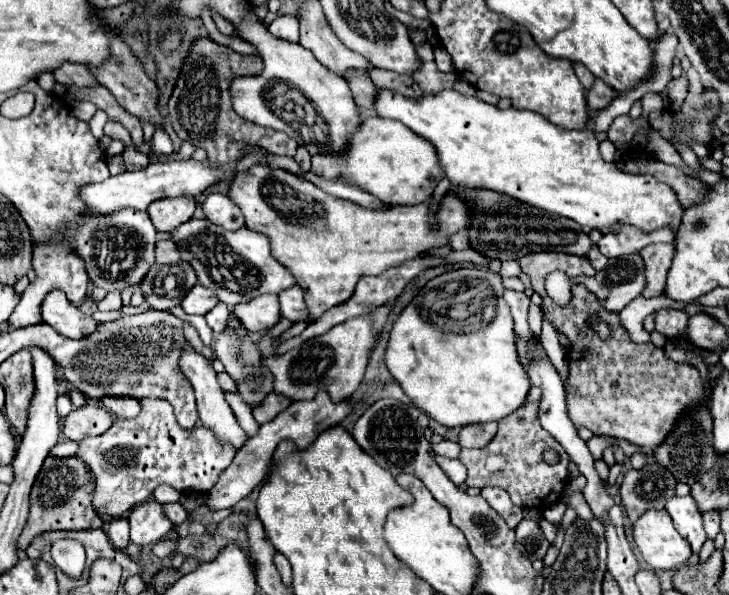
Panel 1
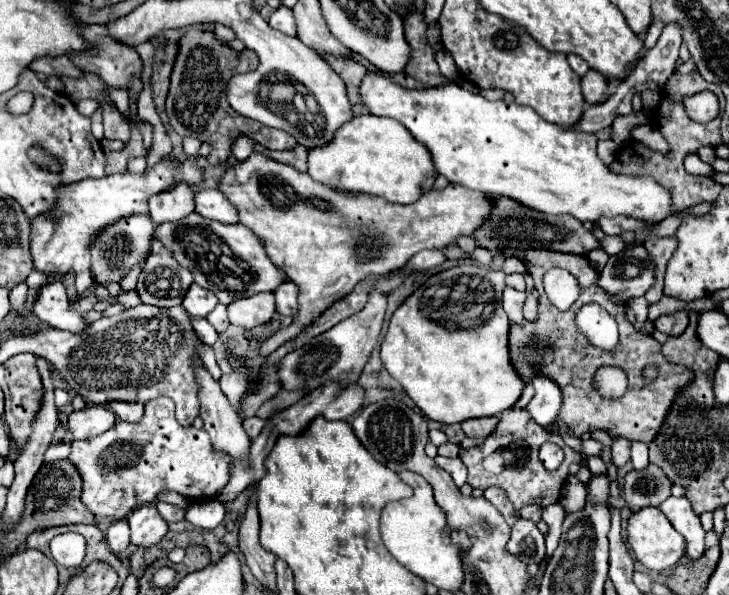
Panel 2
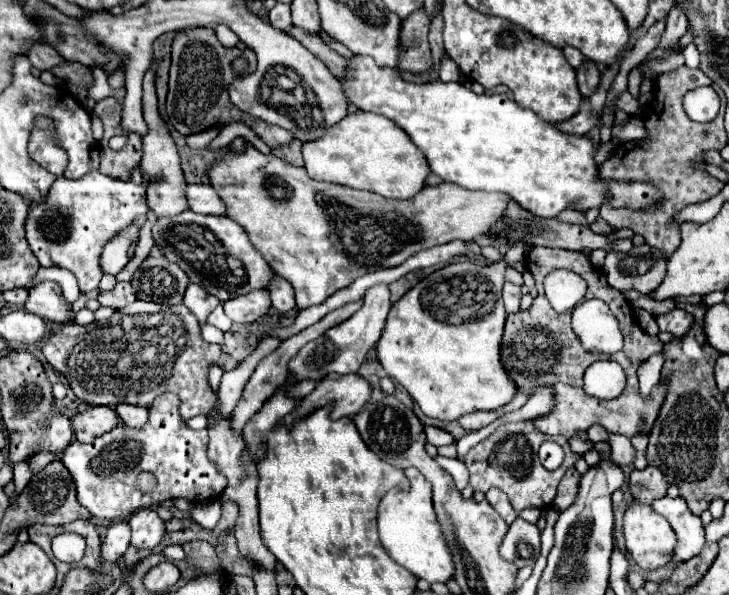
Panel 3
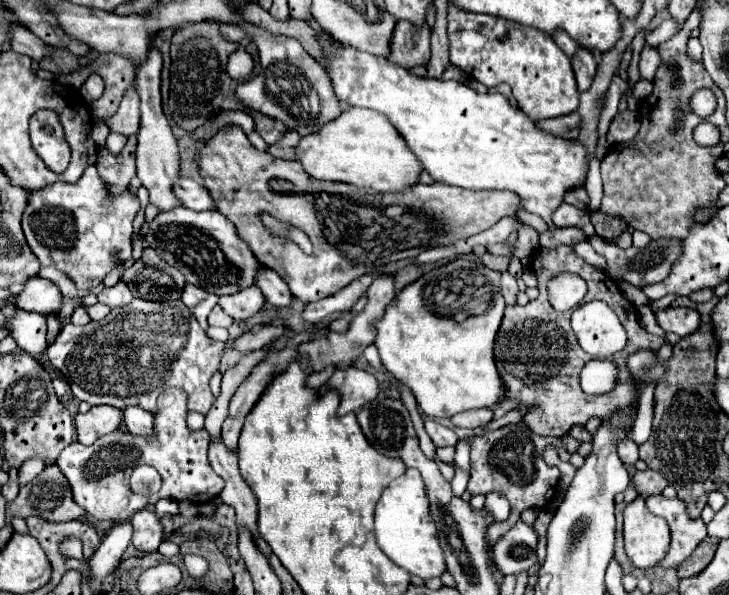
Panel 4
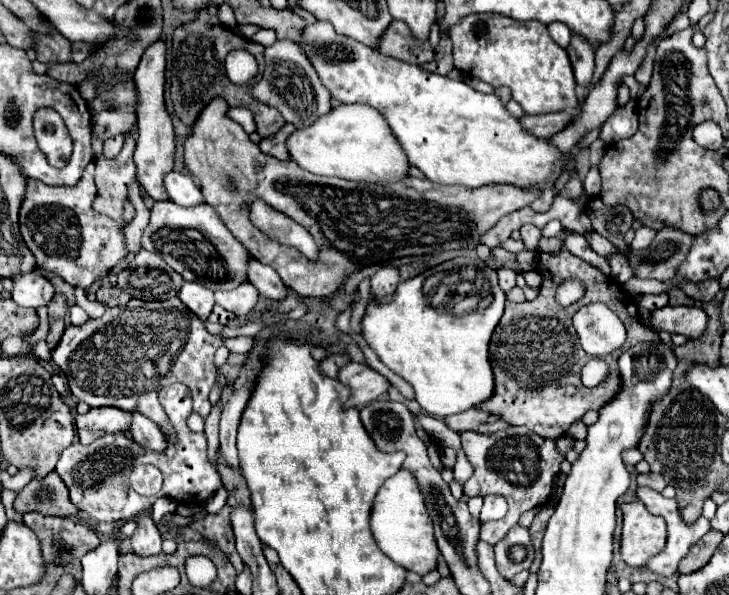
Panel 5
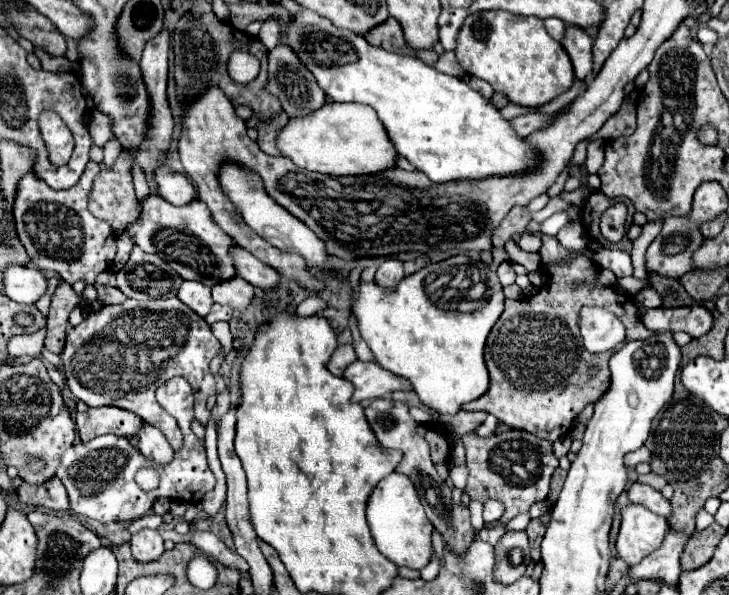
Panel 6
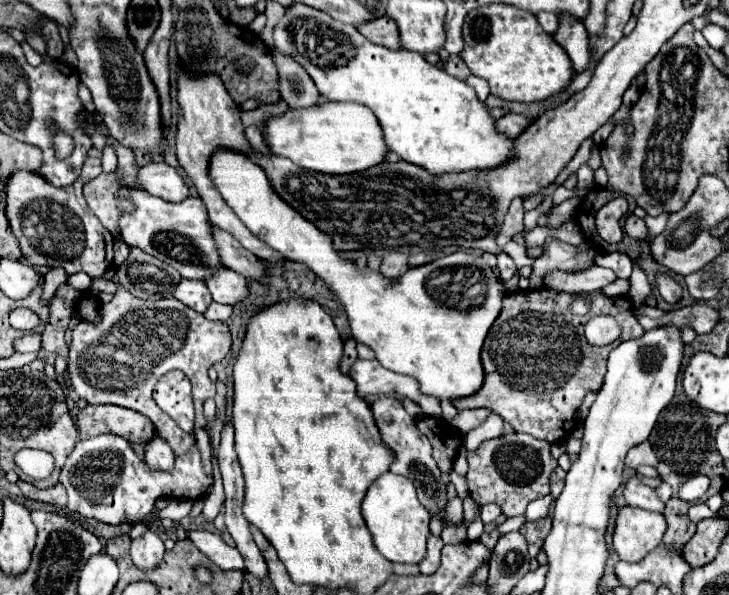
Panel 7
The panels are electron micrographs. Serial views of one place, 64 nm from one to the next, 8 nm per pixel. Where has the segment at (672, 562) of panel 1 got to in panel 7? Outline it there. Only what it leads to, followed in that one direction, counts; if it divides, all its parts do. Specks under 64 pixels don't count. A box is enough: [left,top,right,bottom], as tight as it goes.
[614,506,666,562]

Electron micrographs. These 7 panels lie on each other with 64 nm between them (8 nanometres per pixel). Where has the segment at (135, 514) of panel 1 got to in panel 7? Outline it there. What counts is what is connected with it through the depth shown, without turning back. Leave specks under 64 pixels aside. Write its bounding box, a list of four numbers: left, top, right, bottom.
[130,530,164,570]

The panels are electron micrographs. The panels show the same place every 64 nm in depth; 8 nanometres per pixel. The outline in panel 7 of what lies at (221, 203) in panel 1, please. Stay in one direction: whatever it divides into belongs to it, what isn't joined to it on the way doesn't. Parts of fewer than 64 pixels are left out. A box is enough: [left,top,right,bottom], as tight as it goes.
[138,162,190,202]

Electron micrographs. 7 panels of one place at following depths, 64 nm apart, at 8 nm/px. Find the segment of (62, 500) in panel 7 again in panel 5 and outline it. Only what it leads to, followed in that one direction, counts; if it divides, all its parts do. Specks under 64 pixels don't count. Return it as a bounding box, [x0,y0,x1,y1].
[14,472,78,516]

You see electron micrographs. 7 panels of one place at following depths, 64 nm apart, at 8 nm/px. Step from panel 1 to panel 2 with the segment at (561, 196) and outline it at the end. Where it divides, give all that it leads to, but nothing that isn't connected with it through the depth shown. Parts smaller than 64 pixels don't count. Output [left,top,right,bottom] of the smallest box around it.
[360,72,678,224]

